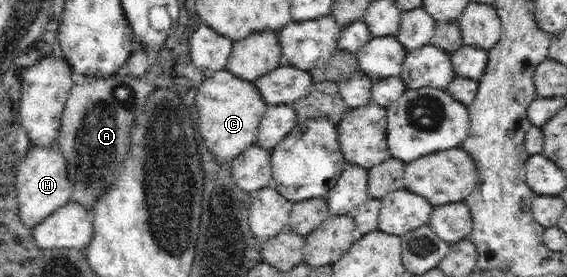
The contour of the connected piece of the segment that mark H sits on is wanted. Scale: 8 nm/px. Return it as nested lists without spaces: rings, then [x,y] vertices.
[[[56,144],[44,148],[30,148],[27,157],[19,163],[16,172],[18,216],[22,224],[35,228],[41,221],[69,202],[73,185],[69,184],[69,173],[65,158]]]

